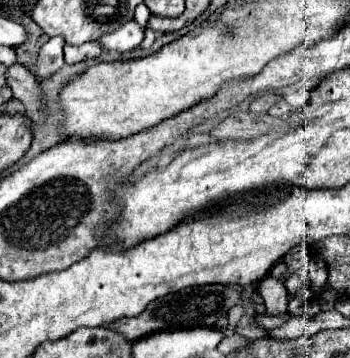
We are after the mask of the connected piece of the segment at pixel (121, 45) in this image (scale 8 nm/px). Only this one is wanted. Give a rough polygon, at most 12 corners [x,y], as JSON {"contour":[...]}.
{"contour":[[134,20],[104,34],[104,52],[124,54],[138,48],[144,30]]}

